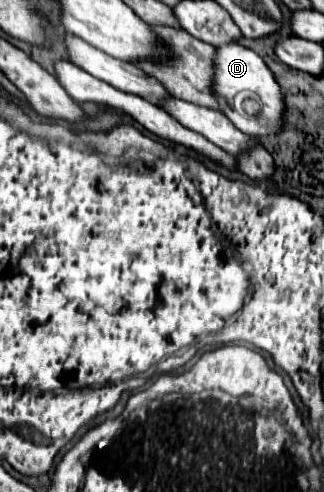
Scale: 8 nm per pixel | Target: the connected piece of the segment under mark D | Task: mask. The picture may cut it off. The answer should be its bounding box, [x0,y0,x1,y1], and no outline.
[211,42,283,136]

